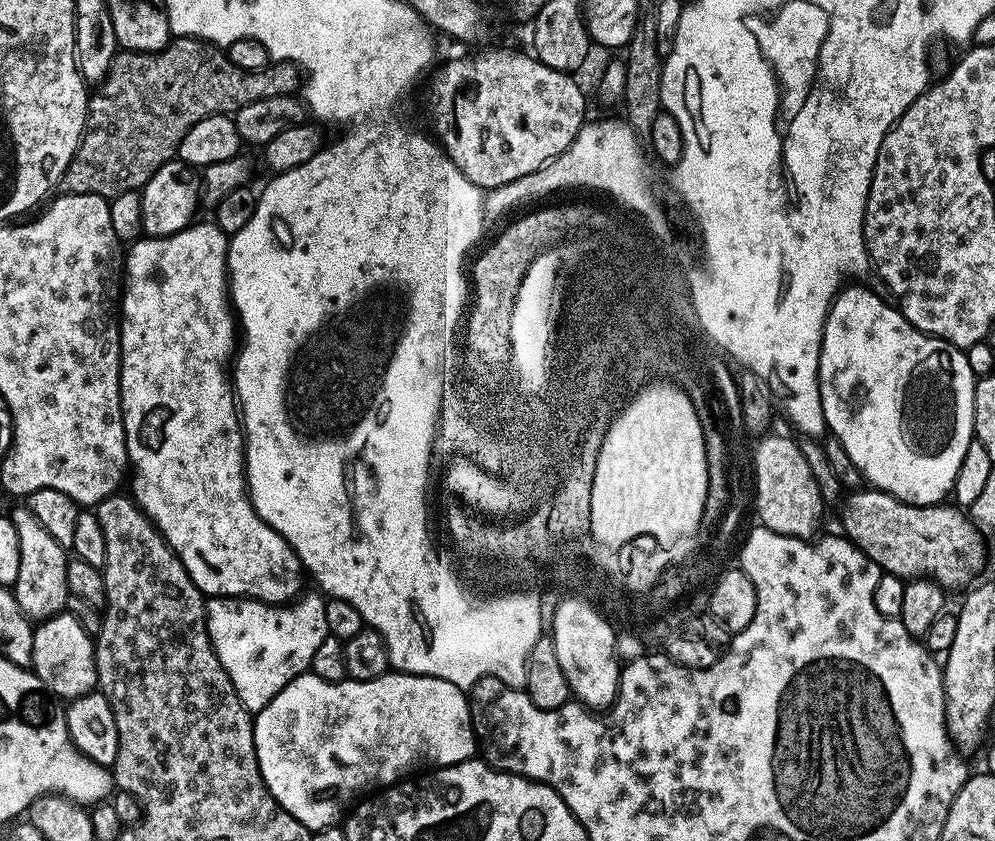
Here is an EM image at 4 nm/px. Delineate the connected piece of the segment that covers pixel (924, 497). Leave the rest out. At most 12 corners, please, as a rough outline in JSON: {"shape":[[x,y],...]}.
{"shape":[[836,293],[827,431],[871,487],[949,499],[978,372],[878,293]]}

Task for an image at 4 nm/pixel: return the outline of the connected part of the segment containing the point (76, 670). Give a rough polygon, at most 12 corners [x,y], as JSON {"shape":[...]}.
{"shape":[[65,610],[33,627],[30,668],[52,695],[97,687],[94,640]]}

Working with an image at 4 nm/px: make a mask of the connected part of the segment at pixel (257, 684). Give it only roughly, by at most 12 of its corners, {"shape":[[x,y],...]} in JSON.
{"shape":[[323,595],[207,601],[208,637],[249,714],[312,667]]}

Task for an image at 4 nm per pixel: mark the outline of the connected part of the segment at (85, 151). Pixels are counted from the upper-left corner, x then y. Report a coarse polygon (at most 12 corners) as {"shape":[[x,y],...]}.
{"shape":[[191,38],[117,51],[64,171],[69,196],[143,189],[204,116],[291,96],[294,64]]}

